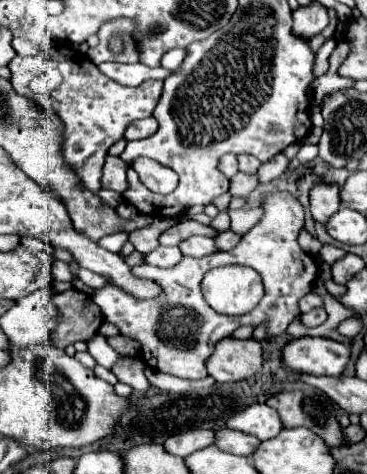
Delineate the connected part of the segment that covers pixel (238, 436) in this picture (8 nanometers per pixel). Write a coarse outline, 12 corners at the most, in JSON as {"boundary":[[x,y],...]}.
{"boundary":[[220,429],[214,445],[252,457],[260,447],[254,435]]}

